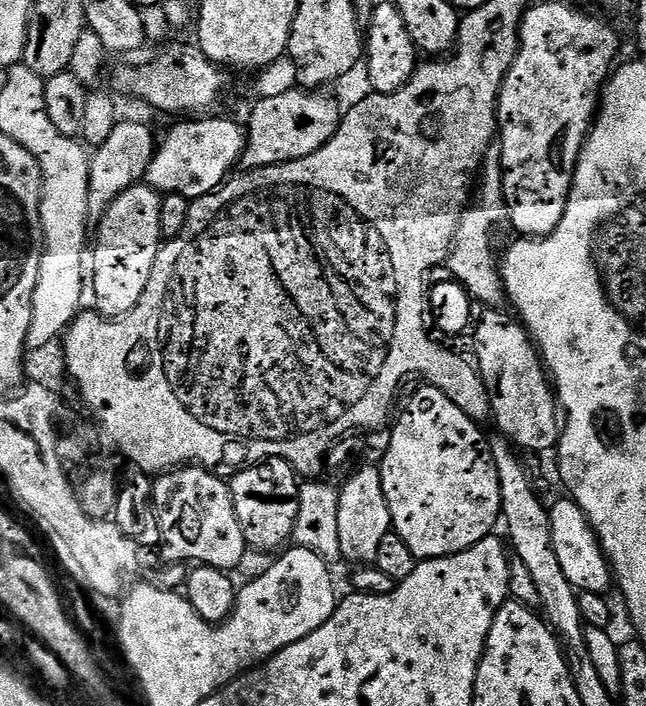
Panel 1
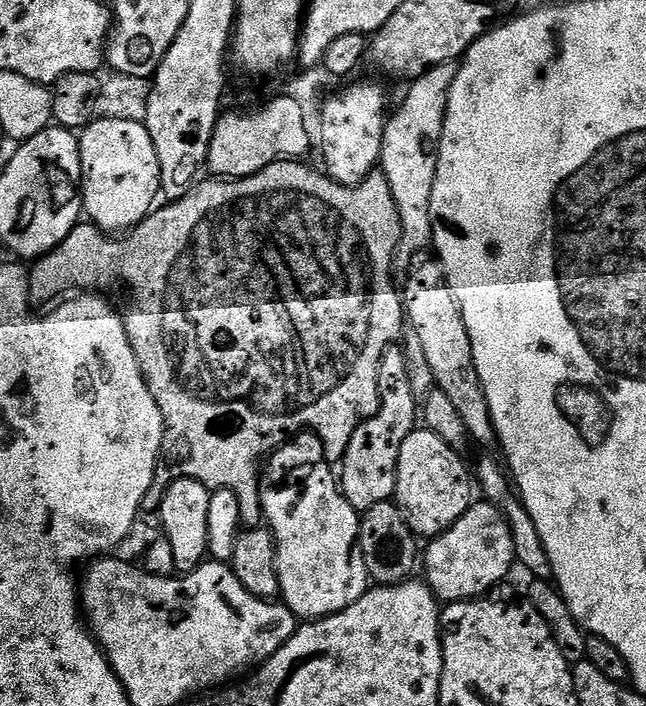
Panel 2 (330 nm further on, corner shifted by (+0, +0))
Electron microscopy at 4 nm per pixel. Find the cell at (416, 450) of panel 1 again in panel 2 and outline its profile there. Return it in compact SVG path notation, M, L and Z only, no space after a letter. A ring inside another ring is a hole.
M420 426L409 434L406 442L402 442L402 450L398 454L398 470L396 471L396 494L394 503L401 512L404 513L404 521L407 522L416 533L417 537L435 538L440 536L466 510L472 507L474 497L472 497L472 488L474 492L474 476L464 465L465 457L455 452L446 444L436 433L432 433L428 427Z

